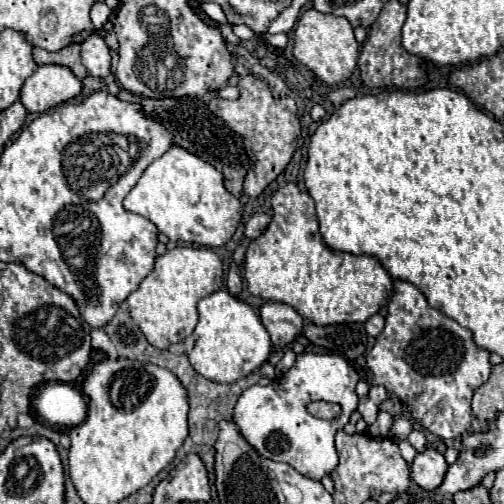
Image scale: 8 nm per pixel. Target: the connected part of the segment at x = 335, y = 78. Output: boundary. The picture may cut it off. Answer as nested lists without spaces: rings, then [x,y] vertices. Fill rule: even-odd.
[[[308,9],[298,19],[294,29],[294,57],[324,83],[338,85],[340,81],[348,79],[356,69],[358,53],[360,53],[360,45],[354,39],[354,29],[346,17],[324,15],[314,9]]]

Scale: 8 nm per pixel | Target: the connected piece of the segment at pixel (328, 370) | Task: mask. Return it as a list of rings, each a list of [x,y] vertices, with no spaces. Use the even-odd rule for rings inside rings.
[[[302,353],[286,375],[270,385],[252,385],[240,395],[234,409],[234,423],[240,427],[242,437],[262,457],[288,463],[304,477],[320,481],[338,463],[334,435],[350,421],[350,413],[358,405],[358,395],[354,391],[358,381],[358,373],[344,357],[330,353]],[[312,401],[338,403],[342,411],[336,419],[316,419],[308,413]]]

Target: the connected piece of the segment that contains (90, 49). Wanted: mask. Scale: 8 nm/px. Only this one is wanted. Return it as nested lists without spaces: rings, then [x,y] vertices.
[[[96,33],[82,43],[82,63],[88,69],[88,75],[106,77],[110,75],[110,49],[104,39]]]

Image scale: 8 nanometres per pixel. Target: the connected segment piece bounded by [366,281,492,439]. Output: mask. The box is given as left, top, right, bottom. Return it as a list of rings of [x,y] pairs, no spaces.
[[[406,281],[394,283],[386,327],[376,337],[366,361],[374,373],[374,385],[384,385],[390,395],[396,395],[408,405],[412,417],[422,427],[442,439],[454,439],[470,431],[470,399],[488,381],[492,369],[490,353],[476,347],[470,329],[458,325],[442,311],[432,309],[426,297]]]

